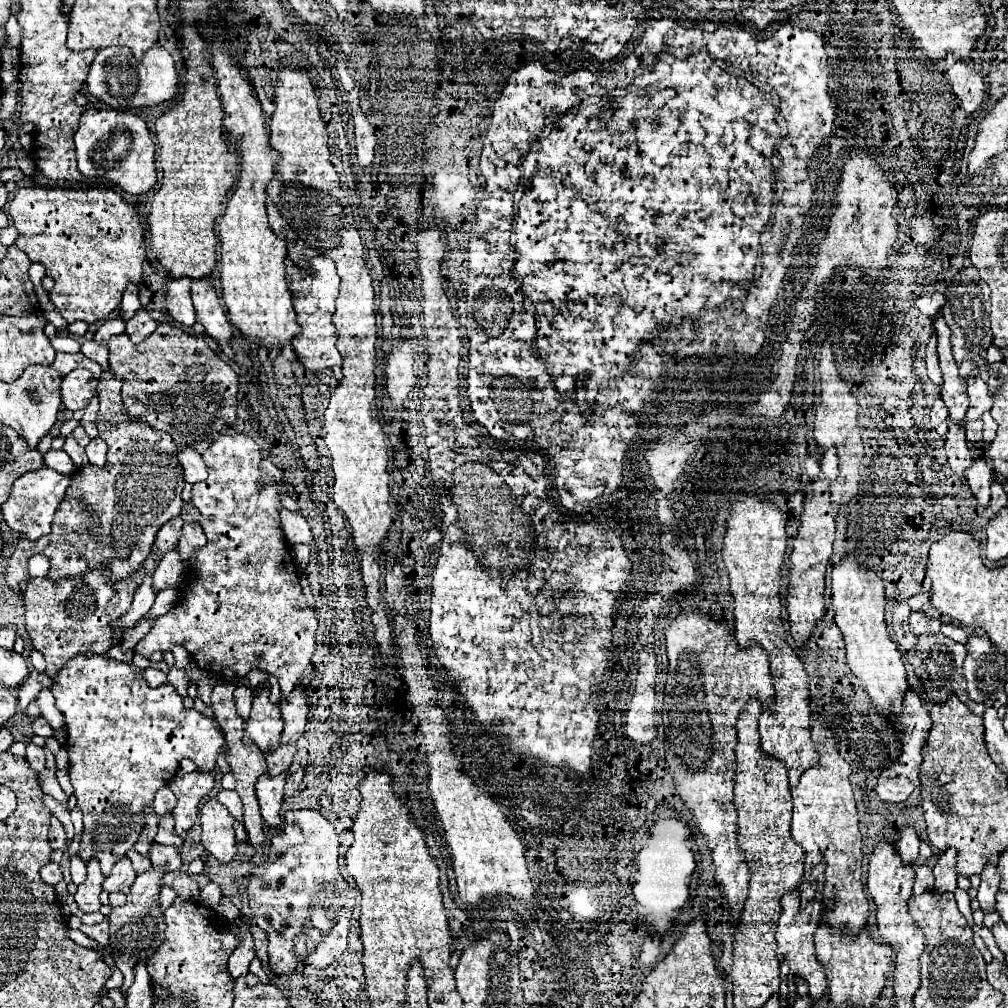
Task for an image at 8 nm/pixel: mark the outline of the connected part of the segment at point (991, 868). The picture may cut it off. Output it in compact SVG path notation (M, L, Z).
M987 863L985 869L981 871L981 885L979 885L979 895L977 899L981 901L981 909L985 913L995 911L995 893L999 891L999 881L1001 873L995 863Z

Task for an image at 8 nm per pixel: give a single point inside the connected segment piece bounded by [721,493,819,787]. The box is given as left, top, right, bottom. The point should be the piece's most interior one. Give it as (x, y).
(754, 546)

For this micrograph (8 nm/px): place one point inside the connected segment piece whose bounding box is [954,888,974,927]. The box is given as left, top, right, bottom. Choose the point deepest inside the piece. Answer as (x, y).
(963, 900)

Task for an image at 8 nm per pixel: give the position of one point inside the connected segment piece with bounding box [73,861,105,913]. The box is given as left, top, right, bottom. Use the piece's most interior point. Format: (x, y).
(87, 897)

